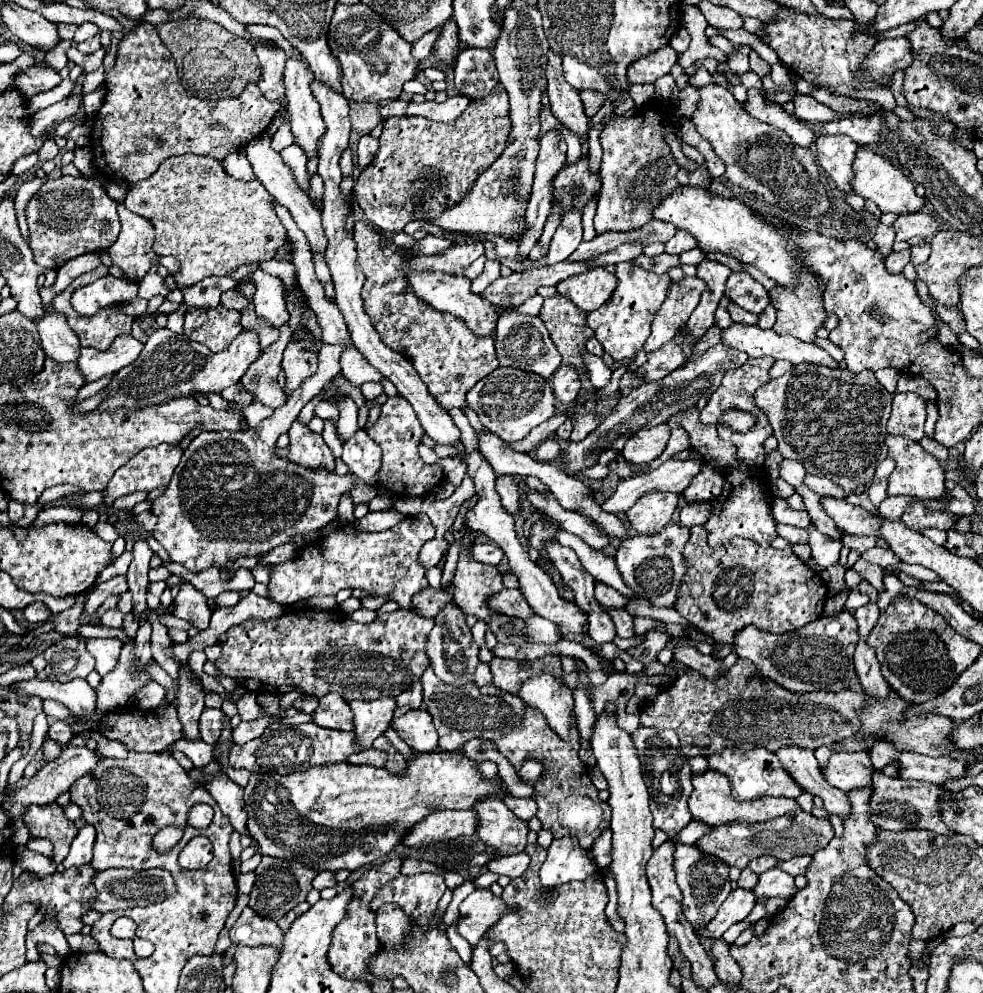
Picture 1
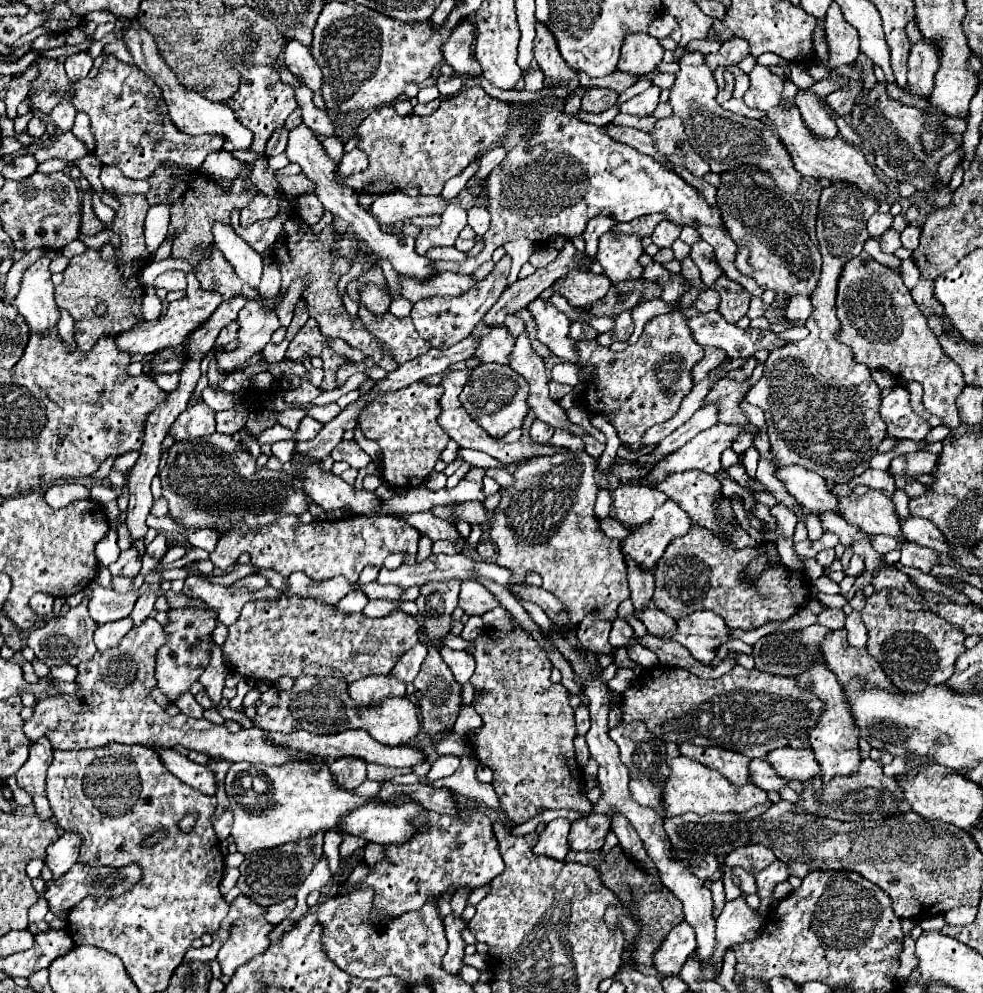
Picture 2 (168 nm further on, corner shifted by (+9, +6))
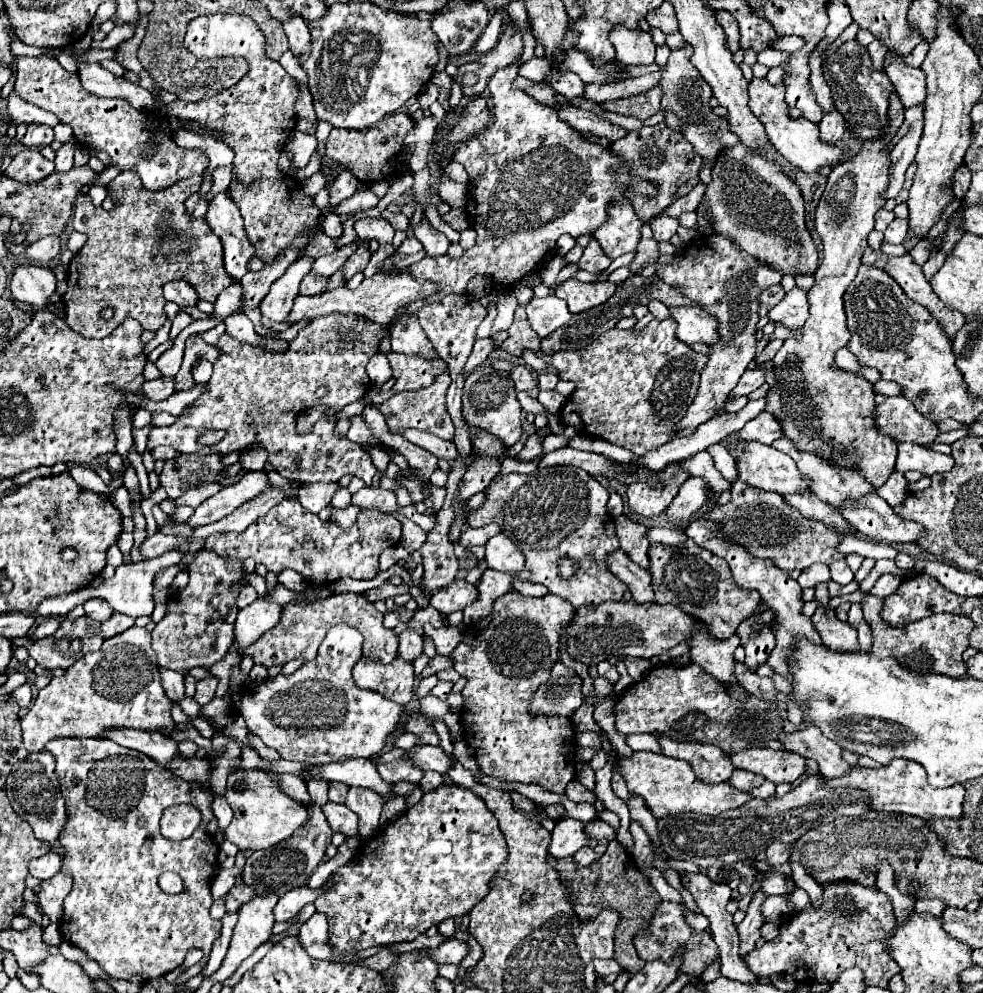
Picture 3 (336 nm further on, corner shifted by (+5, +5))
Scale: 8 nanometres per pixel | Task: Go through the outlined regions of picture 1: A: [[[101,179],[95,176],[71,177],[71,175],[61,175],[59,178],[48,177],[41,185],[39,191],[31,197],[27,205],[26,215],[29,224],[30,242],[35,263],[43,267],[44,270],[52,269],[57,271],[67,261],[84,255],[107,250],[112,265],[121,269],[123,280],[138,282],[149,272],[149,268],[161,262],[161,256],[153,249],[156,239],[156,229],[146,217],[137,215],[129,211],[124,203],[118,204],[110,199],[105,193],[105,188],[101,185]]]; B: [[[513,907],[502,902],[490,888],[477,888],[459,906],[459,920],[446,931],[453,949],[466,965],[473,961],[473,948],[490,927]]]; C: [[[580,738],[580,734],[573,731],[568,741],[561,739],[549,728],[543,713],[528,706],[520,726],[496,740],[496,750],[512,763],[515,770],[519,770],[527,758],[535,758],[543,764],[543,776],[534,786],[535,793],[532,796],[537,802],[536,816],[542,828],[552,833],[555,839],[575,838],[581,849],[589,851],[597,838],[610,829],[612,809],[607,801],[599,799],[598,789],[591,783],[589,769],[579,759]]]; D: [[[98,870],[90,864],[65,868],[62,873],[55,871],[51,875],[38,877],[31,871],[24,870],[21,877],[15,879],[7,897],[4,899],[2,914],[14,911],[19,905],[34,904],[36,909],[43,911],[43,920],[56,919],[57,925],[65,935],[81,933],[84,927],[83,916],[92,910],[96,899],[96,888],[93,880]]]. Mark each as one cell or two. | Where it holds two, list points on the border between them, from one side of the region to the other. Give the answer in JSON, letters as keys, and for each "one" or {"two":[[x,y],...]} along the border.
{"A":{"two":[[118,204],[116,213],[120,222],[120,230],[106,249]]},"B":{"two":[[456,923],[456,930],[472,948]]},"C":"one","D":"one"}

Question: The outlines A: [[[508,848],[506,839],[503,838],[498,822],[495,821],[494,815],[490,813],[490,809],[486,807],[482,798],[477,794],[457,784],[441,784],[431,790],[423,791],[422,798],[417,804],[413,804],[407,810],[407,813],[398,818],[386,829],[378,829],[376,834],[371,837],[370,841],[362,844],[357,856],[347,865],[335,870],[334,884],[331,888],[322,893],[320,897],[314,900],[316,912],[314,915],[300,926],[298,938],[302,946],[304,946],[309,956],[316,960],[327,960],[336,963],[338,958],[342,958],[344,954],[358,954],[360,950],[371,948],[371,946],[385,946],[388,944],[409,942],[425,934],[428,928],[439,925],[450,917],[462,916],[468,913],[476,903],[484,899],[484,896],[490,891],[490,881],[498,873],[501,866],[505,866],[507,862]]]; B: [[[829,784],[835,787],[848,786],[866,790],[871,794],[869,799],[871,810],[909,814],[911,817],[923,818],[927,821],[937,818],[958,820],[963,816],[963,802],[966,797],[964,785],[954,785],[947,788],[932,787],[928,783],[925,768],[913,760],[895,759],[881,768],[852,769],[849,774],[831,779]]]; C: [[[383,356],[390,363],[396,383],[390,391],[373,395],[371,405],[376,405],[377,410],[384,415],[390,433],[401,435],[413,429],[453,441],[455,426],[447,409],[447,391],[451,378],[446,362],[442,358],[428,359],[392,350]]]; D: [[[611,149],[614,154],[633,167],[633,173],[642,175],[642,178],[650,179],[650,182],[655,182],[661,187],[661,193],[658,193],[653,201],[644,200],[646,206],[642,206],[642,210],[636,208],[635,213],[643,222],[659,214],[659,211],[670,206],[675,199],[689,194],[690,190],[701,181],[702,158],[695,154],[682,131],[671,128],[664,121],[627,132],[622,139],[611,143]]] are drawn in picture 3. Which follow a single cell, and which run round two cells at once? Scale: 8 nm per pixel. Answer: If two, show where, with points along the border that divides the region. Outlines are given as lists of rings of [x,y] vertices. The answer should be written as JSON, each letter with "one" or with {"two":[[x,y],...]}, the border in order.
{"A":{"two":[[316,912],[321,911],[327,918],[329,941],[333,945],[341,951],[359,950]]},"B":"one","C":{"two":[[448,373],[440,373],[427,386],[395,391],[376,405]]},"D":"one"}

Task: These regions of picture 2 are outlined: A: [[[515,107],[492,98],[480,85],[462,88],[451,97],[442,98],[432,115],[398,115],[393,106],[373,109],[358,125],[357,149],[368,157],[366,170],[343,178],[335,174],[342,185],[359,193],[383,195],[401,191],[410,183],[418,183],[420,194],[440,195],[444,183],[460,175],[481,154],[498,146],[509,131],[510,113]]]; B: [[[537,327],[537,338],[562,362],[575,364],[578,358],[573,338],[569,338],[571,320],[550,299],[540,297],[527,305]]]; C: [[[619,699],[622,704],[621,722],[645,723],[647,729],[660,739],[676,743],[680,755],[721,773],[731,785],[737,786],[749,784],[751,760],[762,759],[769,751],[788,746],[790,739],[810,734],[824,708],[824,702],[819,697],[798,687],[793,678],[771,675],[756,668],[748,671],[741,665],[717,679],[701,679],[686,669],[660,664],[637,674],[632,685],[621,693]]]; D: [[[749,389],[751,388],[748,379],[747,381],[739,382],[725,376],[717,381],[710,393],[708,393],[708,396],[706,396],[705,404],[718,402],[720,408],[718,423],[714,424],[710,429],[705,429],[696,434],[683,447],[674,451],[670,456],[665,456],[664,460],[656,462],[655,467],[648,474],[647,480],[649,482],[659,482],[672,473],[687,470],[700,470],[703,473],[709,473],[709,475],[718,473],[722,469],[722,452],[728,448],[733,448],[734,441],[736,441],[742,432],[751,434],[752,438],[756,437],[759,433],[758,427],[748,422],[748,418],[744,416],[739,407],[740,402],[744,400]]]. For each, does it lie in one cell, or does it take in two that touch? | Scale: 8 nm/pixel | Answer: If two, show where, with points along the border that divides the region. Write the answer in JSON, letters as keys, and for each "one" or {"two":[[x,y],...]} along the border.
{"A":"one","B":"one","C":{"two":[[677,745],[691,743],[703,747],[710,745],[721,746],[740,752],[751,759]]},"D":{"two":[[748,422],[743,425],[718,423]]}}

